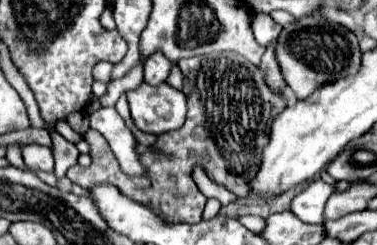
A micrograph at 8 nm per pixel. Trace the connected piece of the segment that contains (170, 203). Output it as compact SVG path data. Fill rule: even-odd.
M213 53L181 59L177 61L177 65L185 75L183 93L189 107L187 121L181 129L163 133L157 139L155 147L163 151L161 157L157 157L155 153L143 155L147 175L125 175L117 167L117 159L105 137L89 129L85 133L85 141L91 147L89 153L93 163L87 169L79 165L71 167L67 171L67 177L81 187L93 187L101 183L117 185L123 195L131 197L133 201L147 203L147 207L155 215L169 223L199 223L207 199L191 179L193 165L201 163L215 183L227 187L237 197L243 197L245 179L249 179L249 175L257 171L257 163L261 163L261 147L265 147L265 139L269 139L269 125L287 107L287 101L285 95L275 93L265 83L259 67L235 53Z

